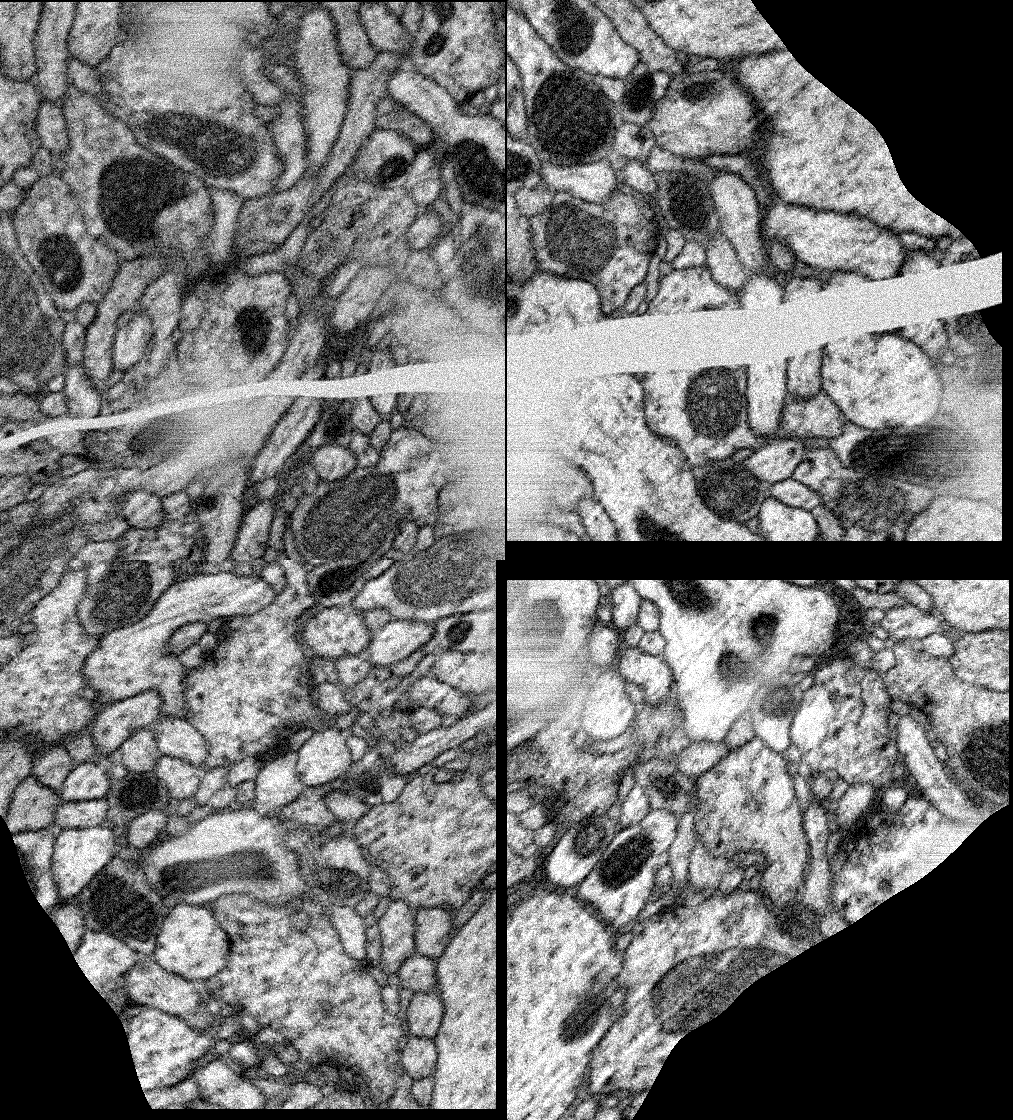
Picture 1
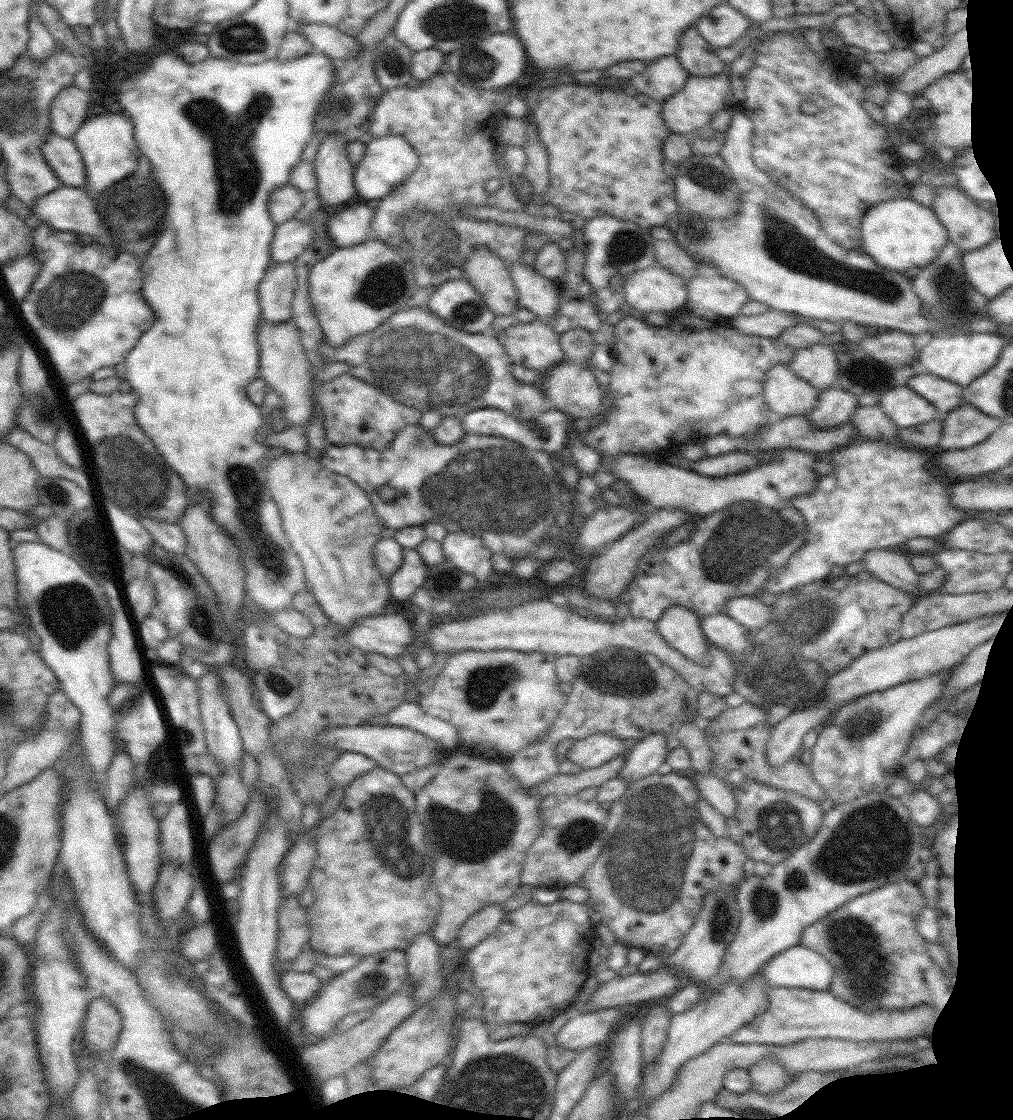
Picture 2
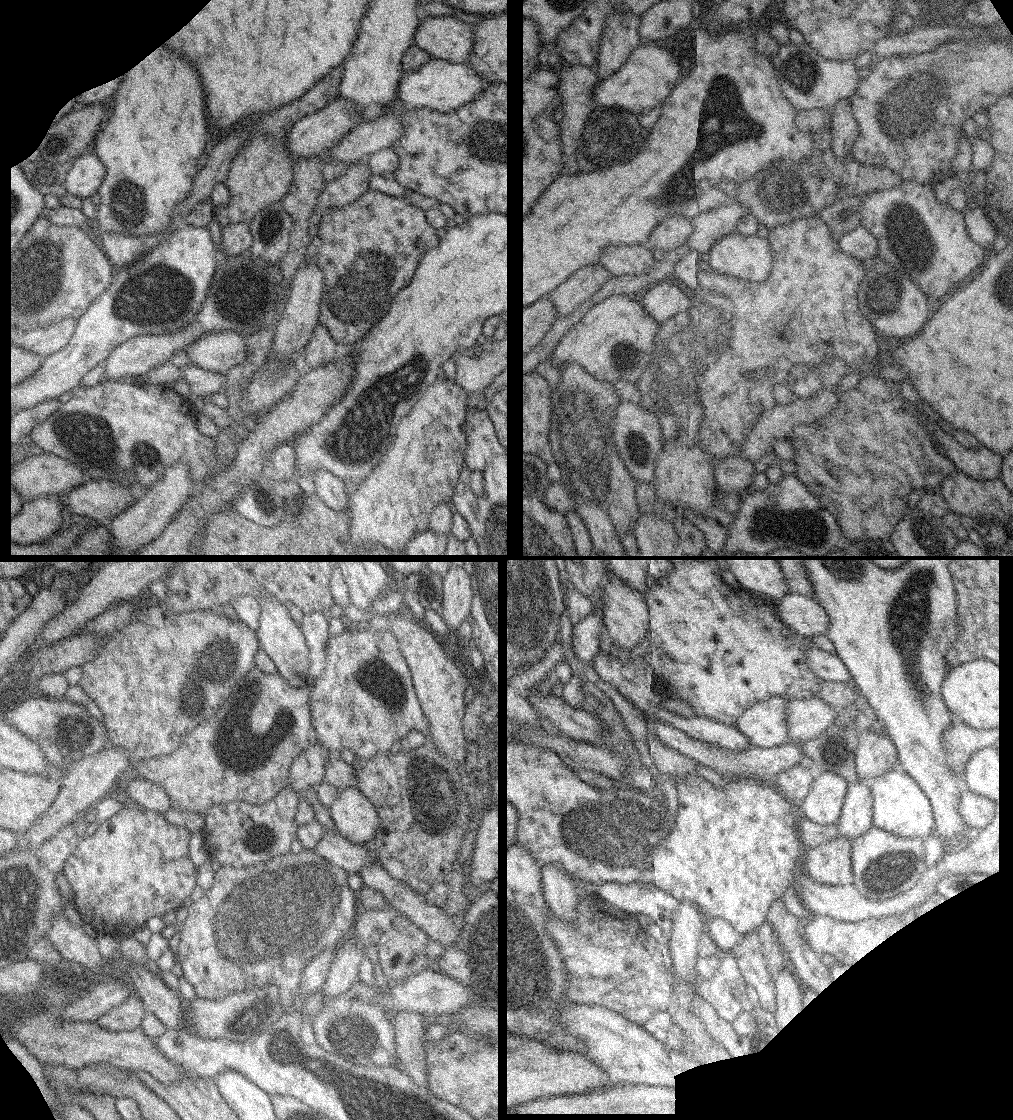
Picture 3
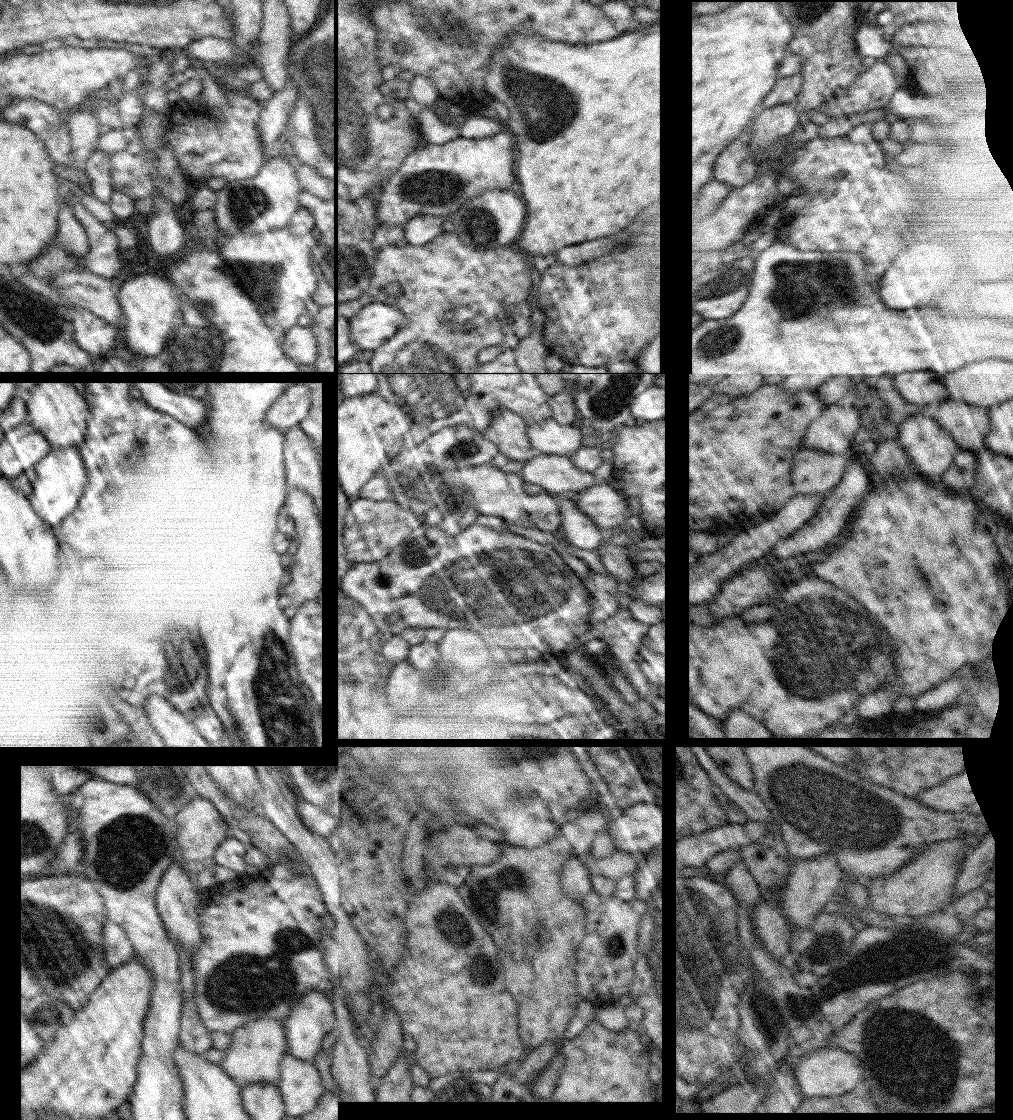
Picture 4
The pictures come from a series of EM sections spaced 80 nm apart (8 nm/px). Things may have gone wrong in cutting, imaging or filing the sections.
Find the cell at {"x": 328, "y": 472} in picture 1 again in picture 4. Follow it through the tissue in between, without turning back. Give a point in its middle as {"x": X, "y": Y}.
{"x": 464, "y": 649}

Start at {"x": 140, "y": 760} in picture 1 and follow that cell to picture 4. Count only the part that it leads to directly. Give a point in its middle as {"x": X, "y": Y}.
{"x": 837, "y": 511}

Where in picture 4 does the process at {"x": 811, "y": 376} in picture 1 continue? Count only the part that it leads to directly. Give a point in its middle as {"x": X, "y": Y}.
{"x": 23, "y": 449}

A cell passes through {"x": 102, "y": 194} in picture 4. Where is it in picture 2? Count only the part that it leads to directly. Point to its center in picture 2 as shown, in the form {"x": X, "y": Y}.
{"x": 75, "y": 1}

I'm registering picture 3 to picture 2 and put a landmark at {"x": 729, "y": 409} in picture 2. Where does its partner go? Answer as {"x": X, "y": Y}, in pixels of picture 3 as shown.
{"x": 713, "y": 696}

